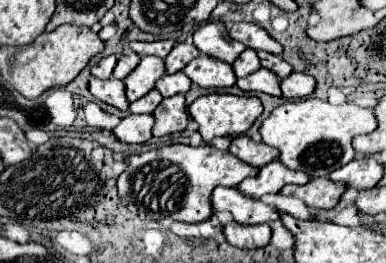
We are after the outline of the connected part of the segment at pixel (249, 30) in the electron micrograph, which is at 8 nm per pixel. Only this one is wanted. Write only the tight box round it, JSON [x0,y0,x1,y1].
[229,22,283,56]

